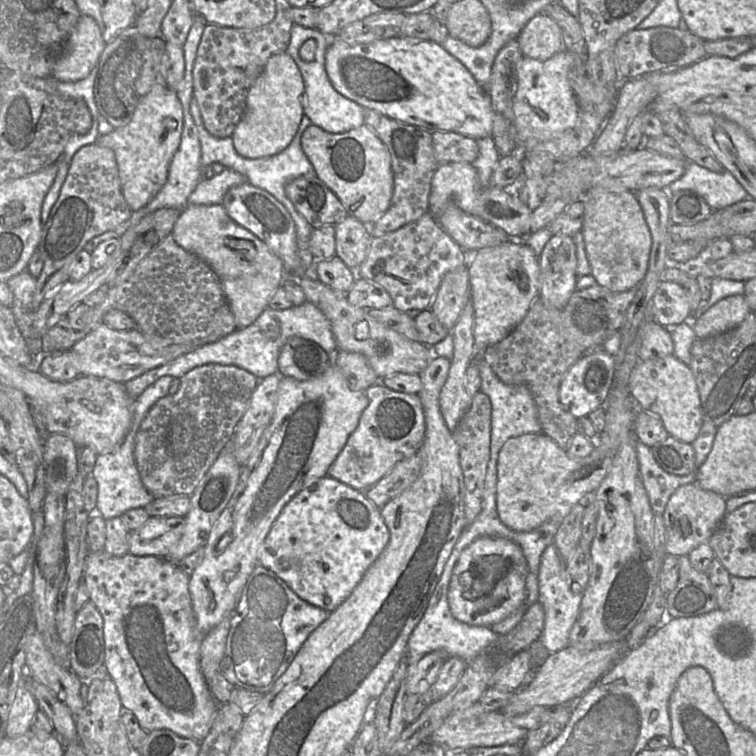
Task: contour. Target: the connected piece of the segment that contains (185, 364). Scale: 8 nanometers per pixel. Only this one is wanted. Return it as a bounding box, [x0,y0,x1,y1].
[124,301,337,399]

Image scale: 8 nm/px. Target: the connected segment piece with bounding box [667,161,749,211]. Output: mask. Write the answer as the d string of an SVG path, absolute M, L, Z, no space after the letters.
M692 161L687 162L684 174L672 182L667 190L670 195L681 190L692 190L700 194L713 211L749 197L729 171L713 172Z

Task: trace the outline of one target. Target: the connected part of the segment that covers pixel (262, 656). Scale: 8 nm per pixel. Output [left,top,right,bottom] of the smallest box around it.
[220,565,329,694]

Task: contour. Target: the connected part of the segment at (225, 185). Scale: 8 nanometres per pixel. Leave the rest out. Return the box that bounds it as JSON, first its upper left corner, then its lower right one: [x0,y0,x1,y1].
[187,168,247,205]

